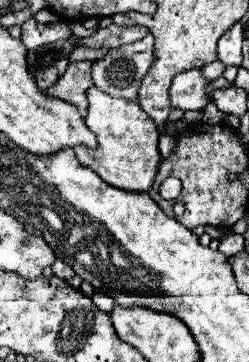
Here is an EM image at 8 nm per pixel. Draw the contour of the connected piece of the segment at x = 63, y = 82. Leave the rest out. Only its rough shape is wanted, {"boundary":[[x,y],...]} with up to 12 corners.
{"boundary":[[74,47],[66,73],[44,93],[86,115],[90,61],[108,49]]}

